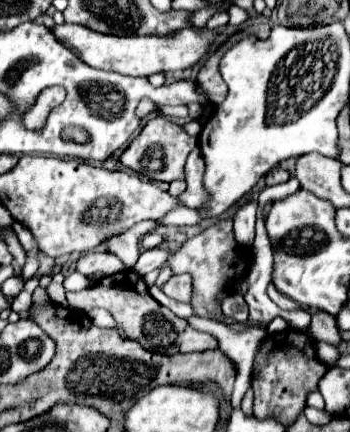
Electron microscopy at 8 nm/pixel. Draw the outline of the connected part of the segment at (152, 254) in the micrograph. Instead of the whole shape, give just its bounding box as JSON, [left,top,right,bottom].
[135,247,173,275]

